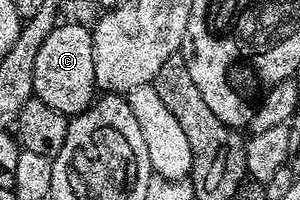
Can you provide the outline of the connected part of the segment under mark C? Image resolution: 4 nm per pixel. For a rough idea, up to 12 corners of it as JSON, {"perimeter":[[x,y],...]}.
{"perimeter":[[53,27],[33,93],[72,116],[93,105],[92,29]]}

